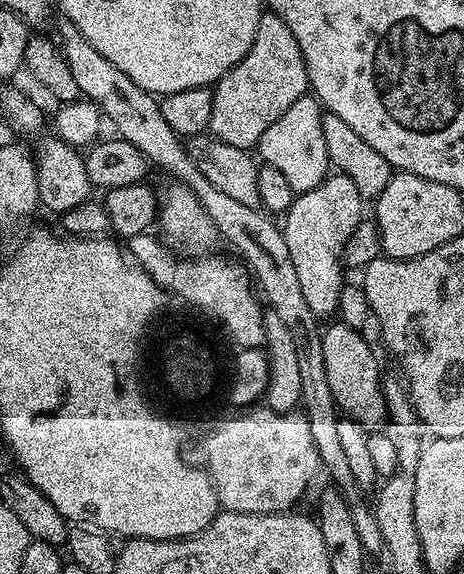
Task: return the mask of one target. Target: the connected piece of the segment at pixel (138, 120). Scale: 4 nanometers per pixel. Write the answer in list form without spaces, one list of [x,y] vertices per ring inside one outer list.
[[[64,18],[58,19],[57,32],[61,35],[59,39],[59,49],[65,58],[67,66],[70,68],[71,78],[75,82],[78,93],[89,103],[97,105],[101,110],[101,115],[106,121],[113,123],[113,128],[120,139],[131,142],[131,146],[135,146],[139,151],[149,159],[150,165],[154,169],[162,168],[167,175],[176,183],[183,184],[193,192],[198,202],[203,206],[203,210],[211,218],[214,228],[217,229],[218,237],[223,241],[226,240],[239,255],[245,259],[247,267],[253,271],[252,279],[257,279],[256,287],[261,287],[260,295],[265,295],[264,303],[267,305],[268,311],[274,312],[279,318],[279,322],[283,322],[283,326],[287,326],[287,330],[291,333],[291,338],[295,338],[295,355],[299,361],[299,378],[303,385],[301,391],[300,407],[303,409],[303,415],[307,426],[311,426],[311,438],[315,442],[315,450],[321,459],[321,468],[324,471],[329,471],[329,476],[334,480],[336,489],[344,496],[347,506],[351,510],[351,518],[355,522],[355,530],[359,530],[359,542],[363,542],[366,553],[381,552],[385,547],[385,539],[377,525],[377,514],[372,503],[369,504],[364,500],[363,490],[355,482],[355,474],[351,474],[351,465],[347,463],[347,454],[343,450],[343,445],[339,439],[339,409],[335,398],[331,394],[331,386],[327,386],[327,368],[325,359],[323,358],[323,342],[321,341],[322,329],[317,328],[319,324],[318,317],[314,316],[311,306],[307,306],[307,301],[303,299],[303,289],[299,287],[299,278],[295,274],[295,266],[291,263],[291,254],[287,250],[287,242],[285,241],[285,233],[279,227],[272,215],[266,214],[260,207],[252,208],[251,206],[243,206],[243,202],[237,201],[235,198],[230,198],[228,194],[223,194],[223,190],[215,190],[215,186],[211,186],[211,182],[207,182],[207,178],[203,178],[203,174],[199,174],[199,168],[195,166],[195,162],[190,158],[186,145],[183,143],[182,137],[175,134],[175,130],[171,130],[171,126],[167,126],[167,122],[163,119],[161,106],[158,97],[154,93],[143,90],[139,86],[135,86],[135,82],[131,82],[131,78],[127,78],[127,74],[123,74],[123,70],[119,70],[119,66],[111,66],[111,62],[107,62],[107,58],[103,58],[103,54],[99,54],[99,50],[95,50],[95,46],[91,46],[91,42],[87,42],[87,38],[83,38],[83,34],[79,34],[79,30],[70,20]]]

